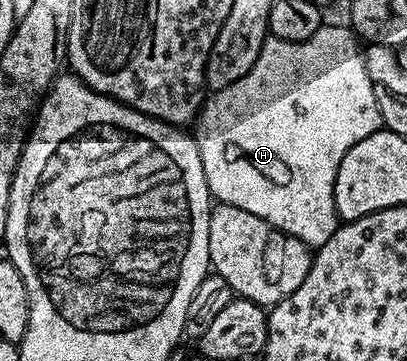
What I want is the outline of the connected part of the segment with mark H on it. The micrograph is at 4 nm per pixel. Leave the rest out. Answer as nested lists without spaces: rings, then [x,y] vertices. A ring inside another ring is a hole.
[[[322,24],[303,42],[266,40],[255,67],[204,102],[195,132],[210,198],[223,205],[243,207],[243,211],[259,215],[259,219],[310,247],[327,243],[339,224],[333,192],[343,155],[359,139],[367,139],[382,128],[373,81],[365,66],[366,54],[357,50],[359,41],[352,28],[342,25]]]

